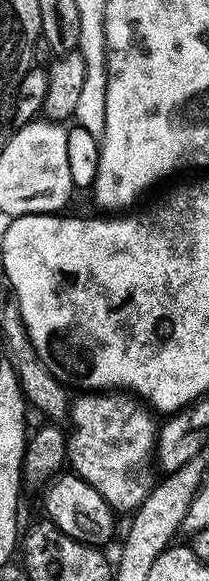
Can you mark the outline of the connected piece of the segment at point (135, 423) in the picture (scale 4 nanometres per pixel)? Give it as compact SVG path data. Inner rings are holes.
M85 391L72 398L67 425L73 428L68 430L65 442L68 468L91 483L91 487L95 487L118 514L129 515L136 511L151 488L151 481L144 477L140 465L148 457L150 460L157 448L159 421L149 406L128 391Z

